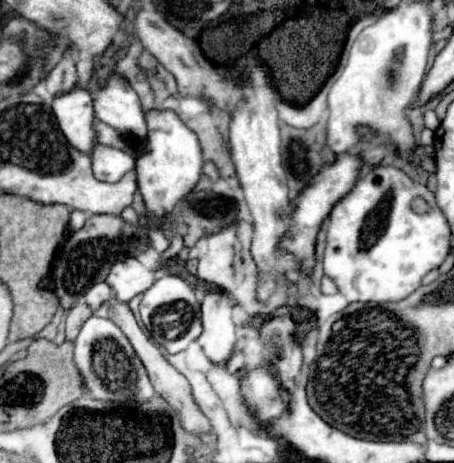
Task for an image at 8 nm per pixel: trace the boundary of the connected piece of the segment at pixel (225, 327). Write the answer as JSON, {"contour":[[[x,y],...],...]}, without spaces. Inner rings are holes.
{"contour":[[[208,290],[202,300],[202,334],[198,344],[212,362],[230,358],[238,334],[232,320],[232,298],[226,292]]]}

